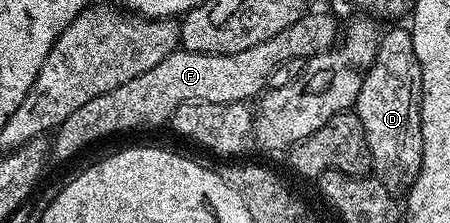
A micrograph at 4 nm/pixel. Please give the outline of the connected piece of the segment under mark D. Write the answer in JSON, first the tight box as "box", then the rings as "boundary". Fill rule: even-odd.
{"box":[353,25,423,193],"boundary":[[[403,25],[392,26],[395,27],[392,31],[384,30],[380,34],[377,57],[369,73],[365,73],[365,81],[361,81],[361,93],[357,93],[353,108],[363,126],[374,178],[392,193],[410,191],[423,160],[419,104],[423,100],[421,65],[413,49],[410,30],[399,26]]]}

